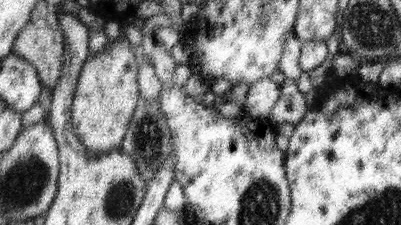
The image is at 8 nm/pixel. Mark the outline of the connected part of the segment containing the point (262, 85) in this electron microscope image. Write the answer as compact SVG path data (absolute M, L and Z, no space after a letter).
M264 78L250 86L242 108L251 117L266 118L272 113L280 97L281 86L270 78Z

